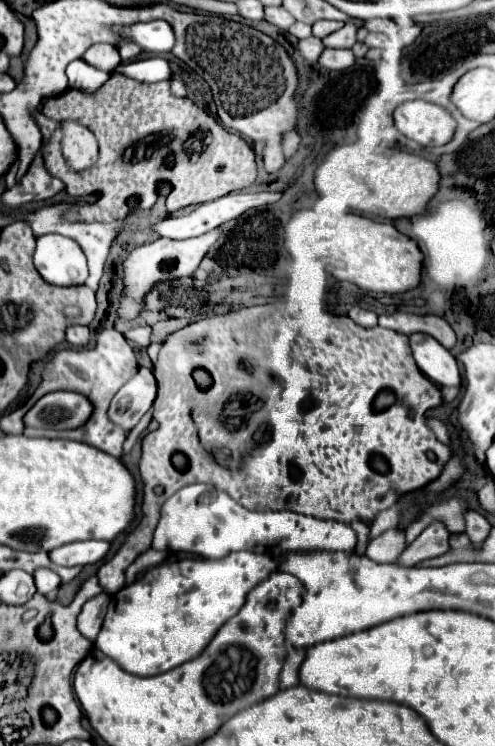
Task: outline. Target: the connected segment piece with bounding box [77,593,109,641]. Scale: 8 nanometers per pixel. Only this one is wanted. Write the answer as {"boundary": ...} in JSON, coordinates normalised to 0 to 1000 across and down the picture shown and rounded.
{"boundary":[[[204,795],[200,800],[188,800],[188,806],[176,806],[168,811],[168,819],[156,830],[160,846],[184,859],[192,859],[192,854],[204,843],[204,835],[208,835],[212,819],[216,819],[216,806],[220,806],[220,798],[212,798],[212,795]]]}

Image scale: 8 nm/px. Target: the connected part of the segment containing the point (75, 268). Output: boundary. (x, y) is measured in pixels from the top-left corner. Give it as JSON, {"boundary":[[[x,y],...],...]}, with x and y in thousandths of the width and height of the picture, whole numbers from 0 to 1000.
{"boundary":[[[127,315],[75,318],[71,358],[103,382],[168,382],[180,369],[168,334]]]}

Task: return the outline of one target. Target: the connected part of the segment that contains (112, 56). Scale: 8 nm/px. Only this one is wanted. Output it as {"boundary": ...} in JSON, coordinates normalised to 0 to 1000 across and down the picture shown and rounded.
{"boundary":[[[192,58],[192,60],[184,60],[184,63],[168,71],[164,79],[176,82],[180,87],[192,87],[196,92],[220,95],[220,98],[244,84],[244,76],[240,76],[240,71],[236,71],[236,63],[228,63],[228,60],[220,60],[220,58]]]}

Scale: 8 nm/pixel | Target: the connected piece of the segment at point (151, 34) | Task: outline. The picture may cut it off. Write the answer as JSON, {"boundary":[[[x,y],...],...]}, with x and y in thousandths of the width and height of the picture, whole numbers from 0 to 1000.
{"boundary":[[[325,25],[305,28],[305,31],[265,34],[257,39],[232,39],[232,44],[248,47],[248,50],[265,50],[297,71],[341,71],[354,60],[349,36],[337,28],[325,28]]]}

